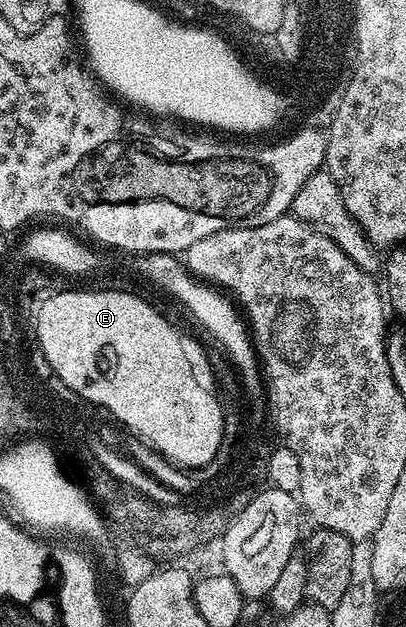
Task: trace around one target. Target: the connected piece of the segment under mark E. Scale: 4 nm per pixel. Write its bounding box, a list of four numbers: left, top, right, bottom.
[39,290,224,470]

